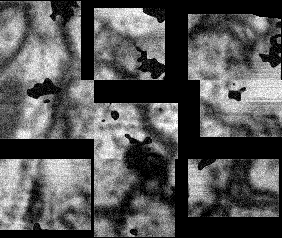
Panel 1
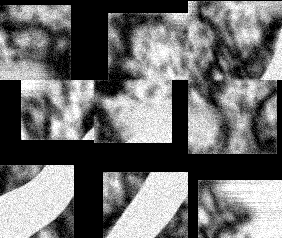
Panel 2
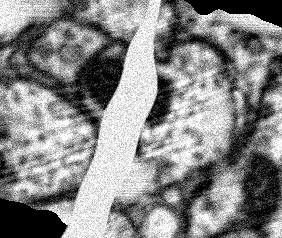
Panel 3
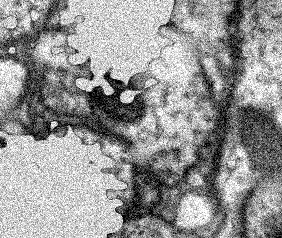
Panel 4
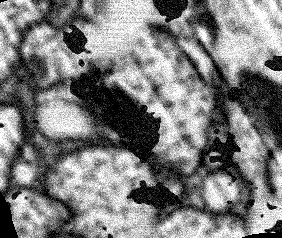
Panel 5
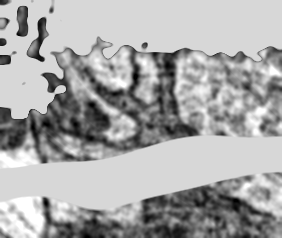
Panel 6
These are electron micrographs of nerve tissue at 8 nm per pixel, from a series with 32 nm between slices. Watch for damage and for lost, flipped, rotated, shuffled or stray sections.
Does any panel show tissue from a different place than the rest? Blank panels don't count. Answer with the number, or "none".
6

